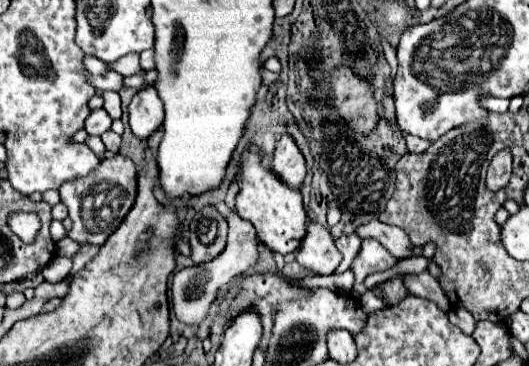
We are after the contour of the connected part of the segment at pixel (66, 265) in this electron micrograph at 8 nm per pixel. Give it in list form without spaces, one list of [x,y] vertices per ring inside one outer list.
[[[54,256],[54,258],[52,258],[52,262],[50,262],[50,264],[46,264],[46,268],[42,270],[42,274],[44,274],[46,282],[56,284],[56,282],[66,280],[66,276],[70,274],[70,270],[72,270],[72,260],[70,260],[70,258]]]

